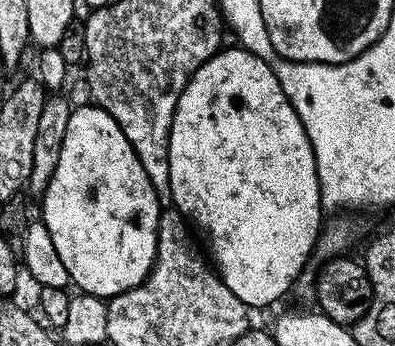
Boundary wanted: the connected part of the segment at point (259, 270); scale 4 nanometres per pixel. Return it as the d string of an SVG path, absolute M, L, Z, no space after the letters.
M237 47L221 50L216 55L211 56L207 62L196 72L192 73L188 80L186 90L181 94L180 101L176 107L176 113L172 119L172 129L170 130L170 190L172 191L171 203L183 212L185 217L197 229L204 231L204 236L208 239L207 251L212 251L211 259L214 261L215 271L238 298L247 304L249 309L264 308L267 304L272 304L275 300L280 300L299 281L305 271L304 263L308 260L308 255L313 255L316 242L320 238L322 223L320 224L320 183L316 173L316 159L314 150L310 146L310 138L294 110L294 106L286 98L274 70L262 58L258 58L253 52Z

